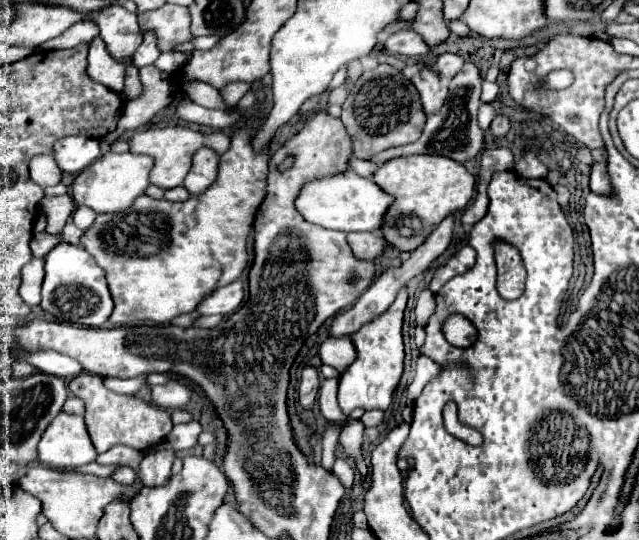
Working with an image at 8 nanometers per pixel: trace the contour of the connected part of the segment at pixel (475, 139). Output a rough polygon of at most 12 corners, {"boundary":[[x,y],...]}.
{"boundary":[[466,61],[449,84],[443,108],[427,118],[415,144],[395,156],[439,154],[461,164],[485,140],[477,126],[479,68]]}

